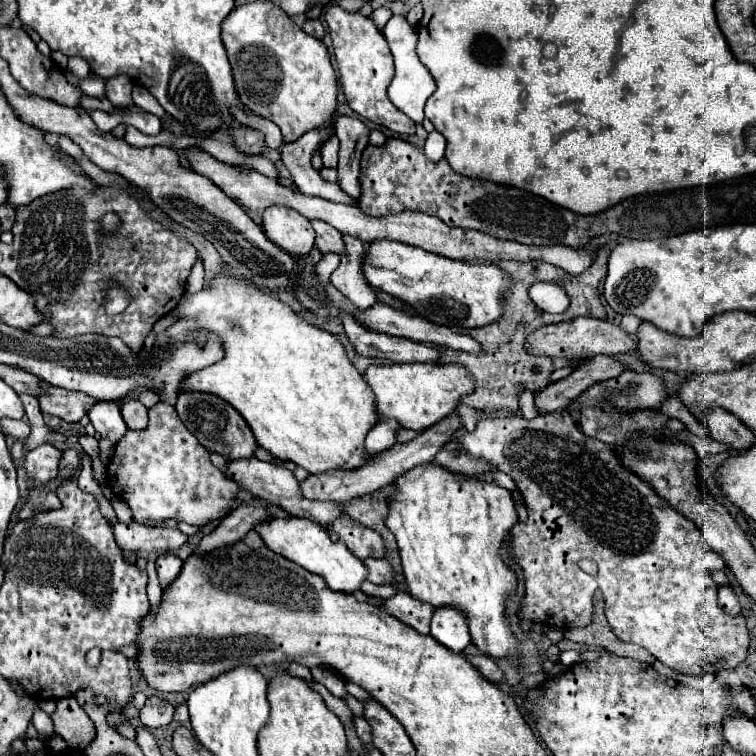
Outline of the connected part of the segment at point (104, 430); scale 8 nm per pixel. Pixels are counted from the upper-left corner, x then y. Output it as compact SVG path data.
M97 402L87 414L89 414L89 420L95 426L99 438L107 438L111 444L117 444L125 436L127 426L123 422L119 404Z

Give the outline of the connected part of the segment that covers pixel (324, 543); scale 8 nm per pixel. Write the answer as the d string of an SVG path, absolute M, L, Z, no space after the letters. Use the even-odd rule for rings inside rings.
M289 518L289 520L267 520L255 526L255 530L259 532L259 536L263 538L265 546L269 550L273 550L275 554L281 554L283 558L289 558L291 562L299 564L301 568L305 568L311 574L321 576L327 586L335 592L343 592L343 594L355 594L361 590L361 584L367 580L367 568L363 562L359 562L343 542L333 542L329 538L329 534L317 526L313 520L307 518Z

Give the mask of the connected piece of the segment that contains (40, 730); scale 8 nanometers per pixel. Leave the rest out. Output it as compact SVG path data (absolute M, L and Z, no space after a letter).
M37 710L37 712L33 714L33 726L35 726L37 734L43 736L43 738L53 738L53 736L55 736L53 720L51 720L45 712L41 712L41 710Z

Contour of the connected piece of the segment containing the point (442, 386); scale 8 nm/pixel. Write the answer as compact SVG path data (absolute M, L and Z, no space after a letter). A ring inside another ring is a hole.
M371 364L363 378L375 394L379 420L397 420L401 428L415 432L423 432L443 420L455 410L459 398L473 390L471 374L457 364Z

